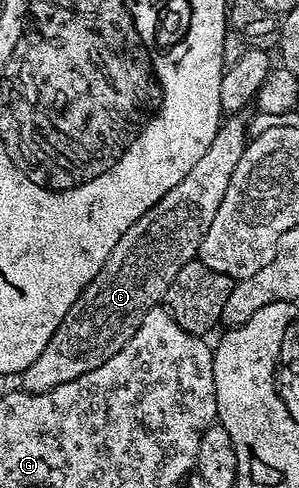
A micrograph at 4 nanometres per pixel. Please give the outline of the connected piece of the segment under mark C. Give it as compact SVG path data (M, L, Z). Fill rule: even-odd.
M232 114L220 122L213 141L209 141L209 149L205 149L197 165L193 165L193 169L189 169L189 173L185 173L185 177L181 177L181 181L177 181L177 185L173 185L173 189L169 189L161 201L154 203L138 221L129 225L121 241L113 245L113 253L109 253L97 277L93 277L77 301L73 301L61 325L57 325L53 337L49 337L49 345L45 345L41 357L37 357L37 361L33 361L33 365L23 371L22 390L28 395L52 391L57 385L65 385L65 381L73 381L89 373L89 369L97 369L97 365L105 365L109 357L113 357L125 346L129 337L133 337L139 328L144 313L164 302L173 277L177 277L184 265L198 256L199 243L217 213L217 205L221 205L221 197L225 197L225 189L229 189L229 177L233 177L233 169L237 169L237 161L241 161L241 153L245 153L248 142L248 120L242 114Z

